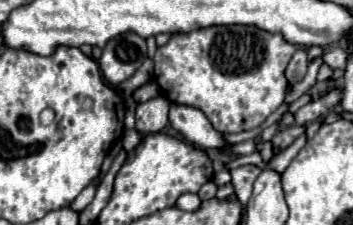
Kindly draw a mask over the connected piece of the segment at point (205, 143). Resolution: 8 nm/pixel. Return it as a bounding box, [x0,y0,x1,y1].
[170,102,224,150]

